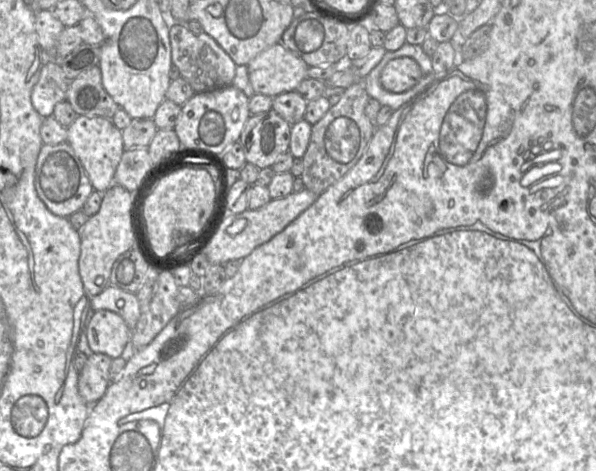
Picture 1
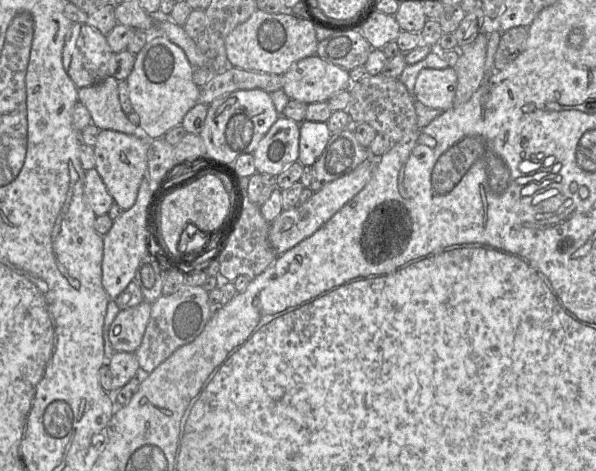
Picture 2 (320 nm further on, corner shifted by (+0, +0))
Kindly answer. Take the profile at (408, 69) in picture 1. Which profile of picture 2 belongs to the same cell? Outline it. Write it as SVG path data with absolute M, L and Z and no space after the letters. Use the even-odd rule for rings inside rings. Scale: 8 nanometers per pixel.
M453 67L422 69L416 78L414 99L433 109L450 110L455 106L457 81Z

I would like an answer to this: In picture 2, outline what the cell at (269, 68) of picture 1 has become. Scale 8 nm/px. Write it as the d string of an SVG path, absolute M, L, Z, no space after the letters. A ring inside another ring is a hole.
M317 55L308 56L297 61L282 77L282 90L289 99L307 105L328 101L334 94L342 90L348 90L351 86L349 71L324 61Z

